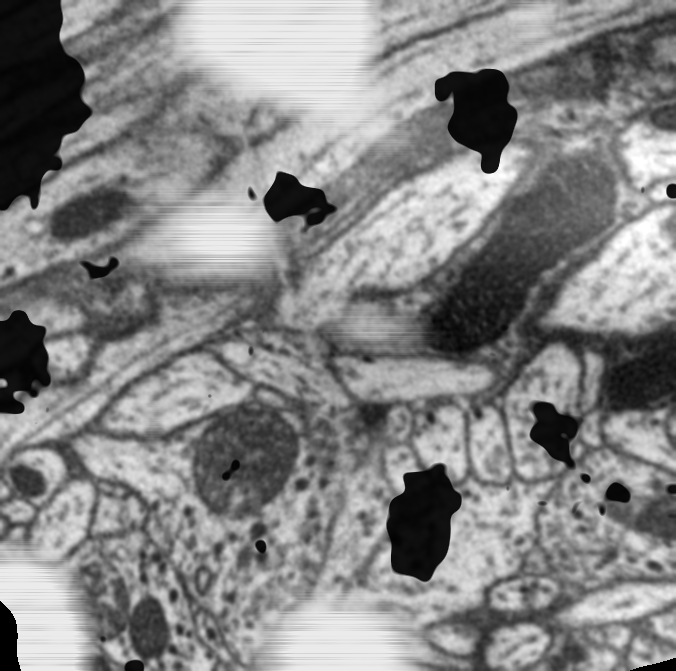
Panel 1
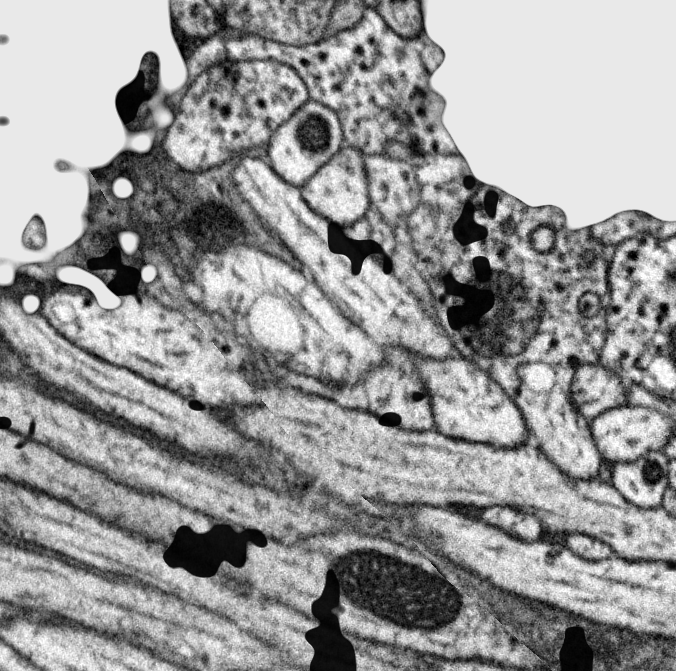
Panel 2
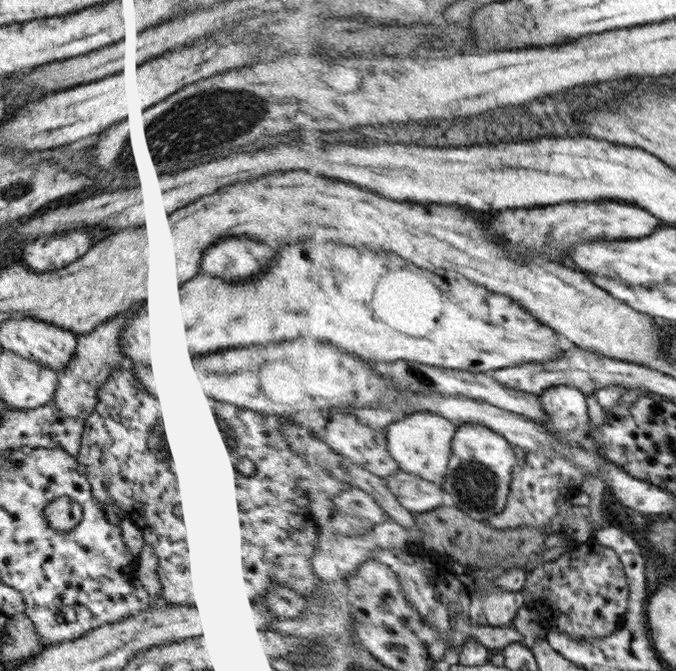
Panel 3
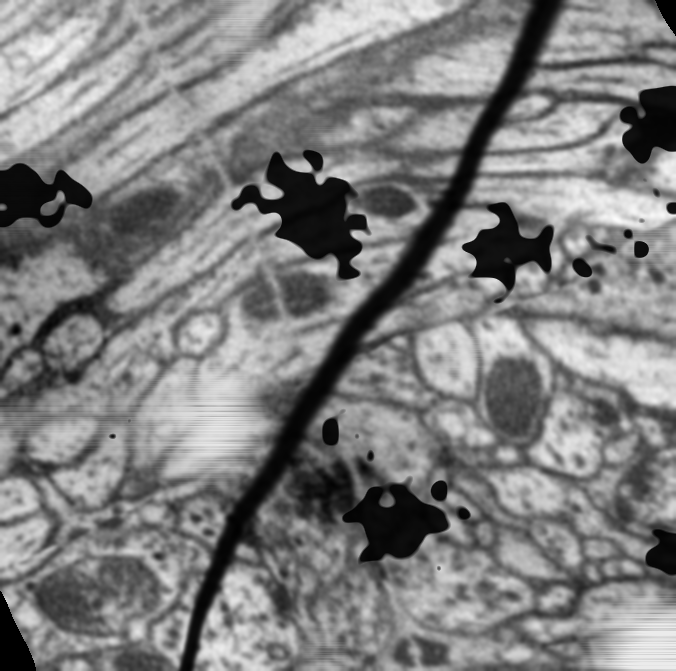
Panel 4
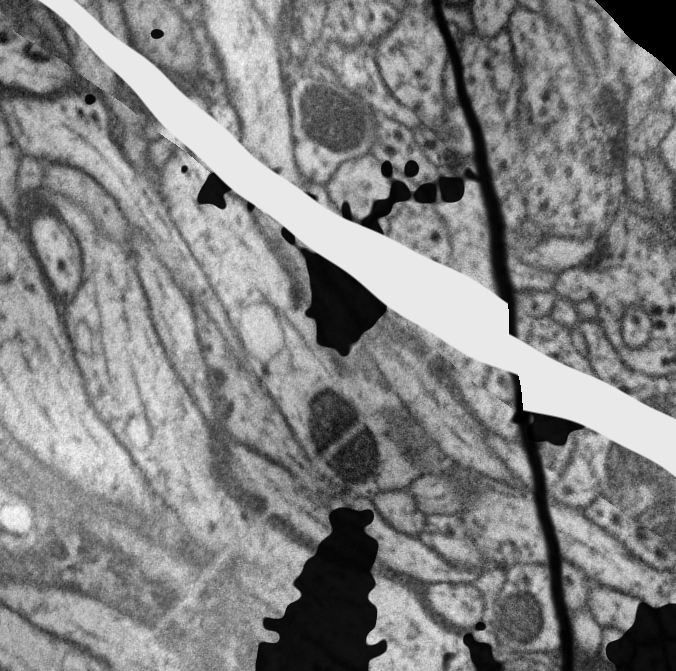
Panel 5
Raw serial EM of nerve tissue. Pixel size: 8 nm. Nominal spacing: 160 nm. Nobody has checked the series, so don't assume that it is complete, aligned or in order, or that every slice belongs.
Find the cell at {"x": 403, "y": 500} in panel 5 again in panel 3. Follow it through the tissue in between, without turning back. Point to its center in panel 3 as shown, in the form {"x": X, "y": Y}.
{"x": 233, "y": 258}

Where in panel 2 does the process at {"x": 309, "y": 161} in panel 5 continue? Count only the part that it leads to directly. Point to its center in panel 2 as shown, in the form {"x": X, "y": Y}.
{"x": 297, "y": 146}

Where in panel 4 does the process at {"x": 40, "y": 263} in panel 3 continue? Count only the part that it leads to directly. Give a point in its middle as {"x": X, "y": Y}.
{"x": 71, "y": 345}

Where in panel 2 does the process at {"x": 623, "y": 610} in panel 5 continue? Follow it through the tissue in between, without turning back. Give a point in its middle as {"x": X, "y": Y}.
{"x": 644, "y": 482}

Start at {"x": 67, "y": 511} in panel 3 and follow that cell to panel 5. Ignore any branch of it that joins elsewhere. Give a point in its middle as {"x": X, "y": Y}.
{"x": 637, "y": 325}

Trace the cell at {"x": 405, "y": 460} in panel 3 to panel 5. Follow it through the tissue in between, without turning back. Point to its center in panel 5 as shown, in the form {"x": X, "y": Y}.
{"x": 359, "y": 187}

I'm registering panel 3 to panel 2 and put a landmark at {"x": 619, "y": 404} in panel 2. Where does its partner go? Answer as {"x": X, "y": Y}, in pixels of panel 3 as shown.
{"x": 33, "y": 415}

